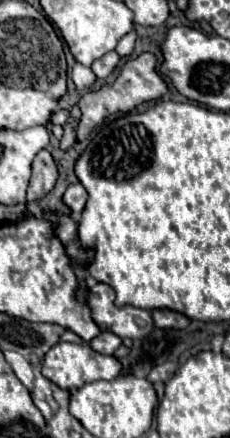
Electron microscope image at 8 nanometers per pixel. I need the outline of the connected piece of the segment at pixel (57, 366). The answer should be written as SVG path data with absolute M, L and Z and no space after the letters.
M60 341L46 353L44 363L42 363L42 375L66 391L78 389L78 387L82 387L90 381L98 381L98 379L110 381L110 379L118 377L120 371L122 371L122 363L114 355L102 355L102 353L94 351L88 343L76 345L76 343Z

